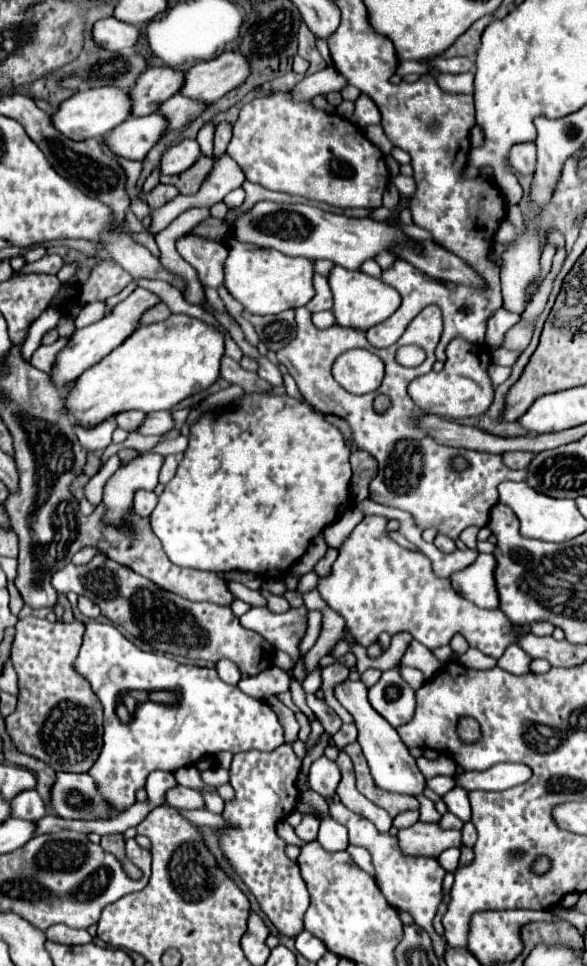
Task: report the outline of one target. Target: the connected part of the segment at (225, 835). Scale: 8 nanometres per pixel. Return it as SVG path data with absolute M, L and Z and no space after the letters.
M282 744L278 746L274 752L258 752L258 750L250 750L250 752L238 752L234 754L232 766L230 766L230 784L234 788L234 798L224 802L224 812L222 818L226 820L228 828L218 828L218 842L220 848L224 852L224 856L228 858L230 866L234 868L234 872L240 876L240 880L246 884L246 888L254 894L254 898L260 904L260 910L268 916L268 920L272 922L272 926L288 936L288 938L296 938L302 930L304 930L304 912L308 910L308 902L310 902L310 894L308 888L300 876L300 868L294 860L290 860L286 856L286 842L276 834L276 824L286 820L292 812L296 812L298 804L300 804L300 790L298 790L298 772L300 772L302 760L294 754L290 744Z

